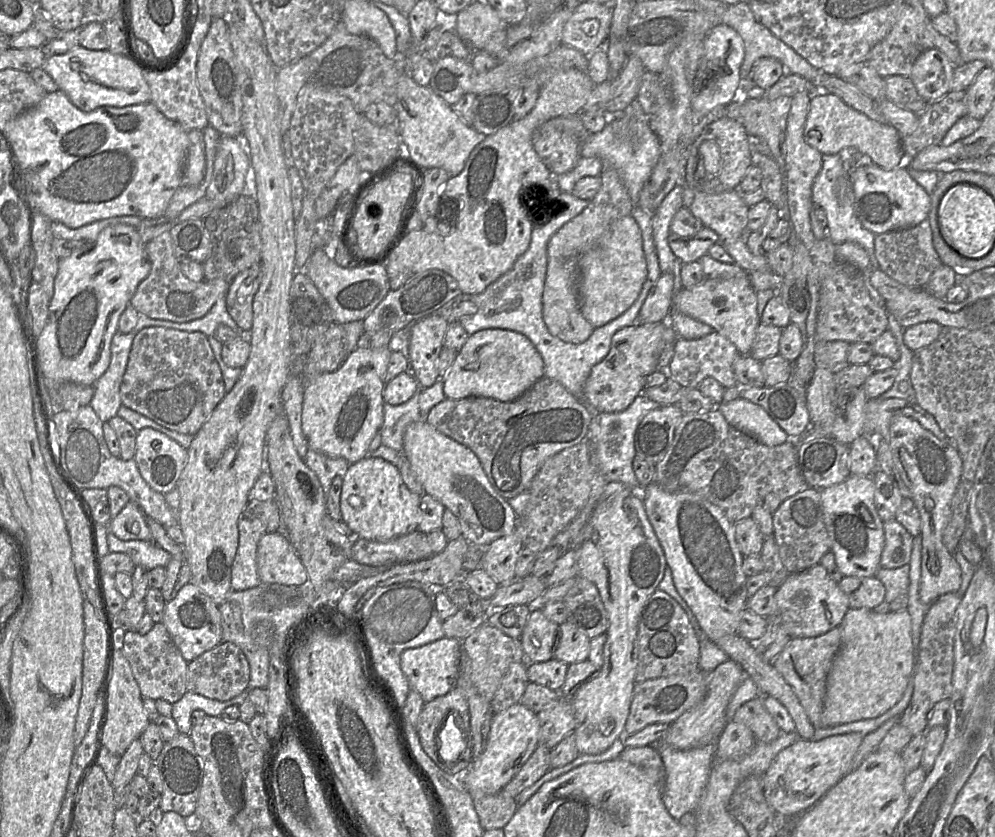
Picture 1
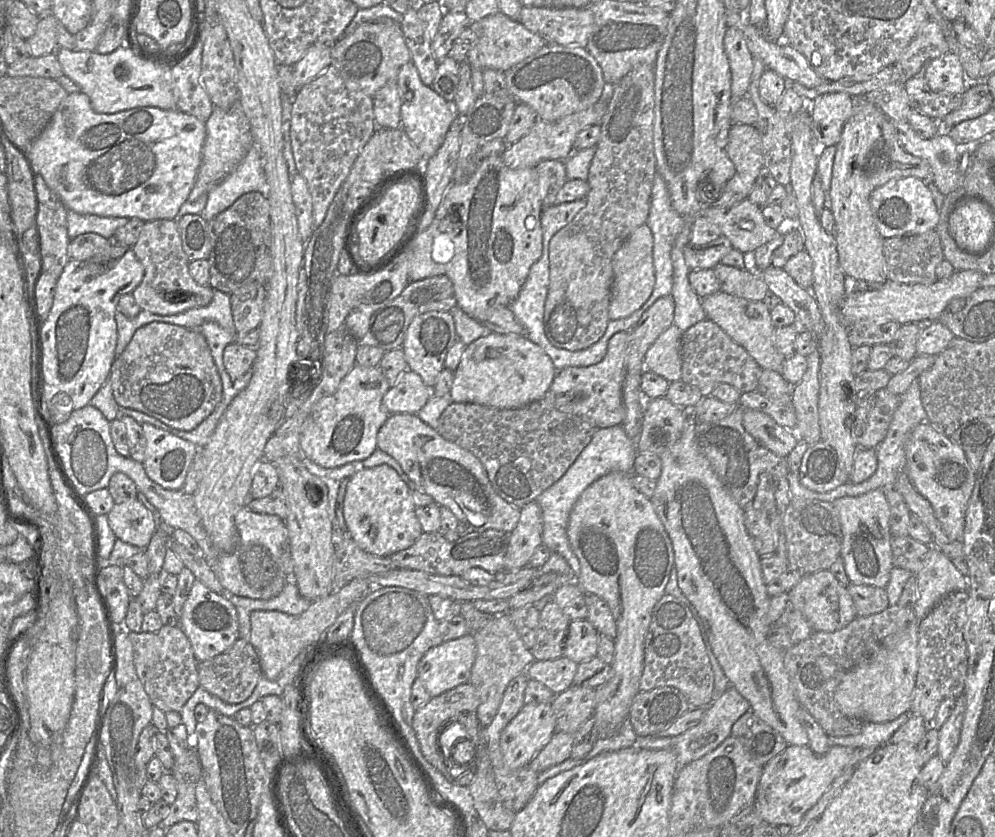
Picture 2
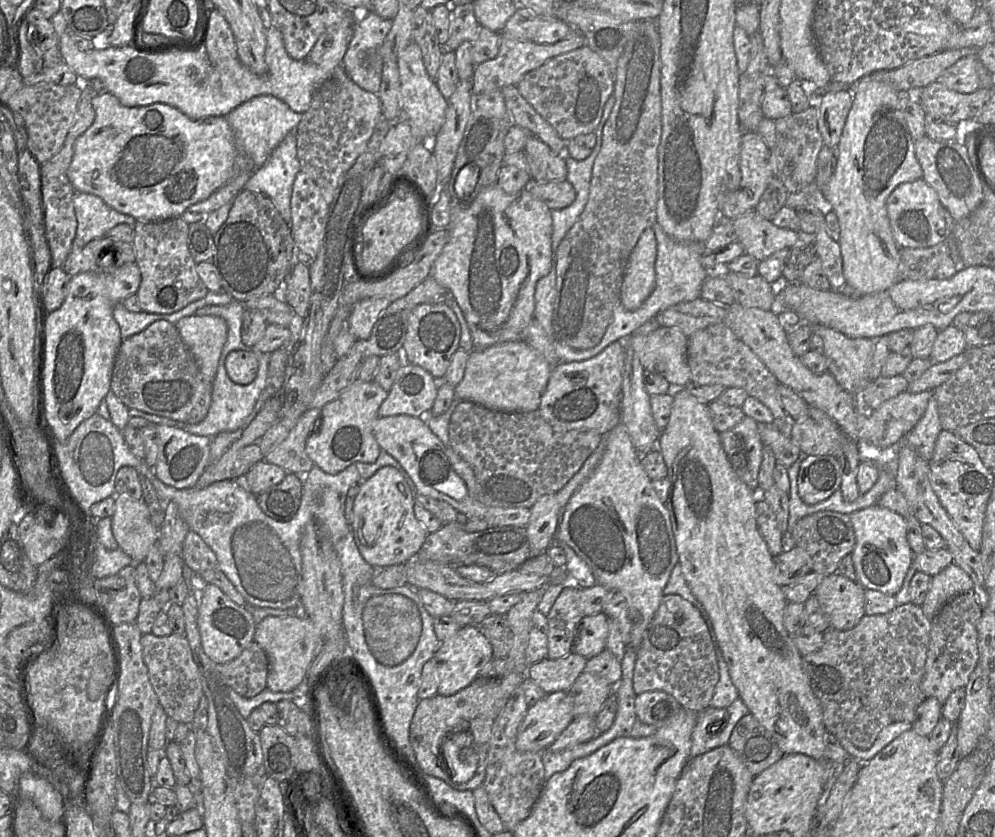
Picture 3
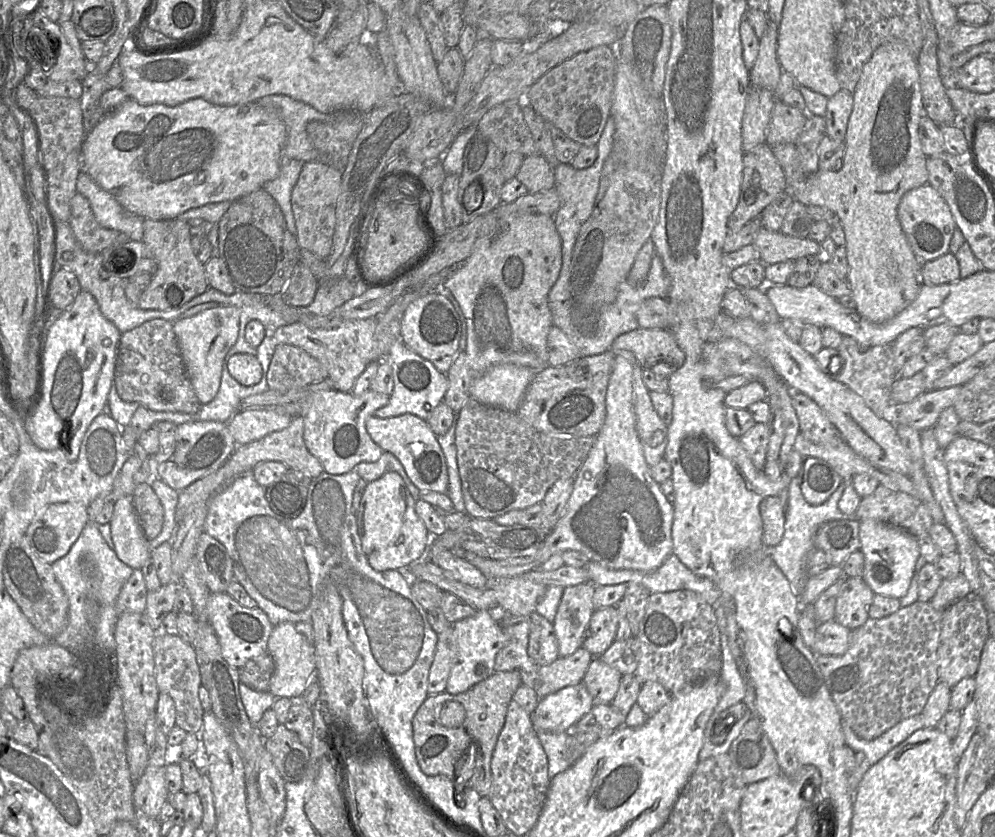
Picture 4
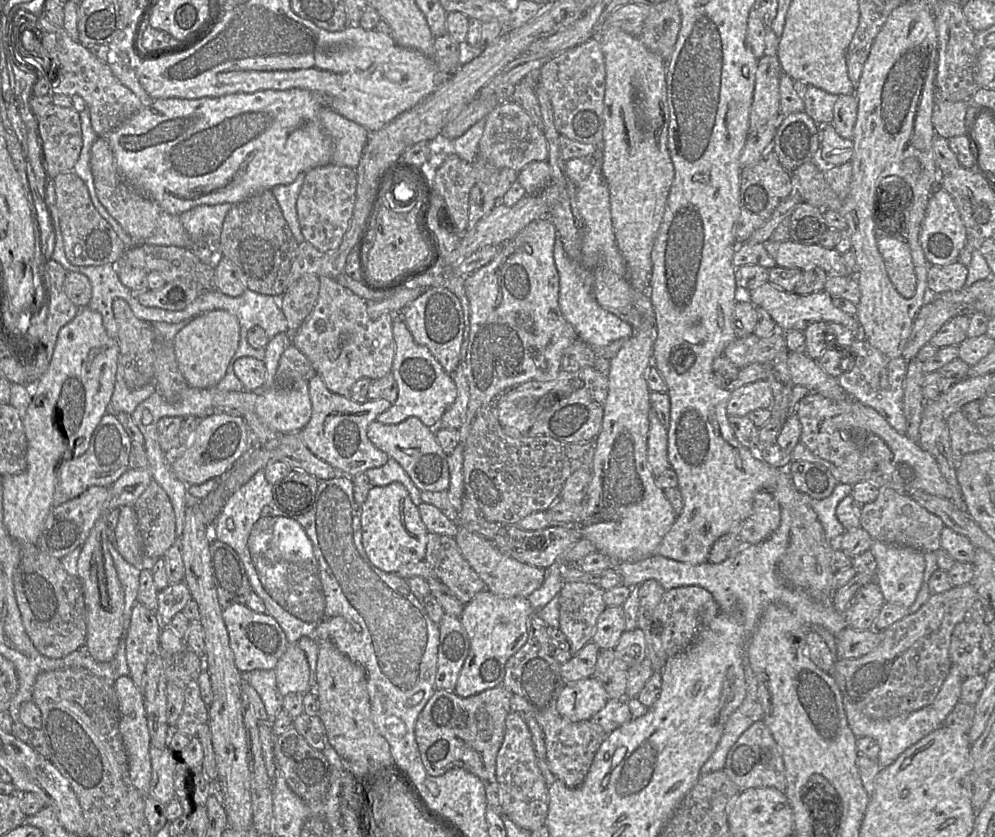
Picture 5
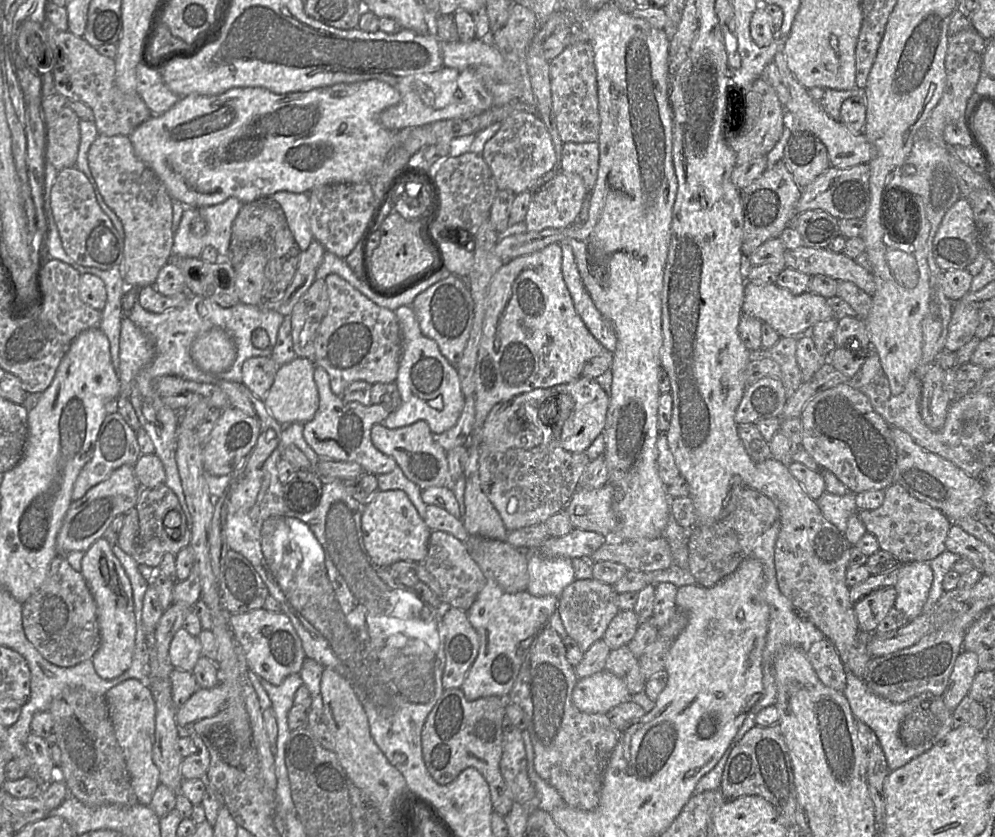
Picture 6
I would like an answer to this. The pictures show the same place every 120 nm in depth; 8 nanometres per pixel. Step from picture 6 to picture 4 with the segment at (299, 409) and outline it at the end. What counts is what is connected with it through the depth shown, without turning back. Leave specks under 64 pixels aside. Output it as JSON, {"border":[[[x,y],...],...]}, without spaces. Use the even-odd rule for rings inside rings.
{"border":[[[245,410],[238,411],[227,426],[237,446],[242,446],[287,428],[292,419],[288,414],[273,410]]]}

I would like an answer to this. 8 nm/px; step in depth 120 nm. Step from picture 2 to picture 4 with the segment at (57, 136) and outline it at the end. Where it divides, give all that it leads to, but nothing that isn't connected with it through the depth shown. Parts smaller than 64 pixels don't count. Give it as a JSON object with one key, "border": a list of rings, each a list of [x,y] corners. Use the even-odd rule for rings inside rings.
{"border":[[[201,98],[190,99],[176,106],[165,104],[142,105],[134,99],[127,99],[116,110],[105,115],[100,122],[85,136],[81,146],[81,171],[87,173],[103,190],[110,193],[127,211],[150,220],[173,220],[182,213],[210,203],[222,201],[234,202],[239,198],[260,189],[263,185],[275,179],[280,172],[281,151],[286,142],[287,130],[282,119],[274,111],[257,102],[235,106],[220,106]]]}

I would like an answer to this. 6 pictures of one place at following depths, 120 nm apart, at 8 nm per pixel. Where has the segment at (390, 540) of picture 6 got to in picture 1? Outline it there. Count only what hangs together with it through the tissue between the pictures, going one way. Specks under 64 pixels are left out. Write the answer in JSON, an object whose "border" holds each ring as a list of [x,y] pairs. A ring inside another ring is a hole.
{"border":[[[366,456],[358,462],[350,464],[343,477],[340,511],[344,521],[353,531],[355,537],[388,541],[417,530],[419,501],[420,496],[412,493],[404,484],[398,468],[382,458]]]}

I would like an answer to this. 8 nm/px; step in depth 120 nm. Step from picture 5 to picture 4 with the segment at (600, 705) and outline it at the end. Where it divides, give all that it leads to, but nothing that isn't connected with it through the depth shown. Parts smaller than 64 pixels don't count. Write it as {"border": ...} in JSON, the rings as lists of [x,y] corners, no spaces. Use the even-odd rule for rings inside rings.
{"border":[[[581,682],[540,698],[531,721],[536,732],[569,732],[593,707],[592,696]]]}

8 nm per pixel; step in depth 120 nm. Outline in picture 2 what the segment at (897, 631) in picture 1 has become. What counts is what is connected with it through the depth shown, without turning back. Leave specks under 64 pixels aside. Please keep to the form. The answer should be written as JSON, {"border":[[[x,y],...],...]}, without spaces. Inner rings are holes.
{"border":[[[918,622],[886,637],[868,658],[852,668],[837,686],[834,699],[839,710],[864,723],[883,723],[910,712],[918,671]]]}

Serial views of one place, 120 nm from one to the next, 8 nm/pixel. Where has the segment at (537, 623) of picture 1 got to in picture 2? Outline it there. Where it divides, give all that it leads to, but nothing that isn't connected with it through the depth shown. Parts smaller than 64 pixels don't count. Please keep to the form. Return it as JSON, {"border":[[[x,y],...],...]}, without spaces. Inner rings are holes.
{"border":[[[550,600],[540,611],[536,640],[530,649],[534,660],[550,660],[563,656],[570,619]]]}

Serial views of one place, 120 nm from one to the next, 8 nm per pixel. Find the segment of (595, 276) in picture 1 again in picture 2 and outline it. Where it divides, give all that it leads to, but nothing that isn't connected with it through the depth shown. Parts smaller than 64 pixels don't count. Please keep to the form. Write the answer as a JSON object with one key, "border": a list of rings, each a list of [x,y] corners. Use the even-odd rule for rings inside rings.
{"border":[[[644,224],[637,227],[615,253],[612,260],[614,283],[608,310],[609,320],[629,317],[649,299],[655,285],[653,246],[653,234]]]}

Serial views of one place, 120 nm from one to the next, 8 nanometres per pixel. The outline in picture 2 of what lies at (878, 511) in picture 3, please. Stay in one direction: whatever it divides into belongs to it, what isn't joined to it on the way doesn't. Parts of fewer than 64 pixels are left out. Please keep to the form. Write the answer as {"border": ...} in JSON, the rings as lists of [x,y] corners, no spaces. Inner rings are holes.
{"border":[[[883,489],[856,497],[842,497],[832,502],[837,510],[842,531],[840,557],[852,584],[886,588],[893,566],[889,518],[890,509]]]}

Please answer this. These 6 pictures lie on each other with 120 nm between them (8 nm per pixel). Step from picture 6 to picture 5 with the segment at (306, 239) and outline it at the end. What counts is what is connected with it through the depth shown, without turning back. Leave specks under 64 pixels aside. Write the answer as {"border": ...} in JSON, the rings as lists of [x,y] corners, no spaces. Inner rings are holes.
{"border":[[[300,173],[291,184],[277,185],[270,190],[278,201],[283,216],[298,244],[306,241],[301,232],[296,209],[297,199],[305,180],[305,174]]]}

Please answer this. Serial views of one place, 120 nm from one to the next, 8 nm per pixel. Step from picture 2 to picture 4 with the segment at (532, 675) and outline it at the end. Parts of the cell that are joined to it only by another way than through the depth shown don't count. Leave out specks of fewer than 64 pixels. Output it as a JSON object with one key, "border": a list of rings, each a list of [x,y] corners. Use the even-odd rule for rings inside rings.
{"border":[[[582,646],[572,655],[559,657],[539,668],[536,693],[539,698],[582,682],[594,656]]]}

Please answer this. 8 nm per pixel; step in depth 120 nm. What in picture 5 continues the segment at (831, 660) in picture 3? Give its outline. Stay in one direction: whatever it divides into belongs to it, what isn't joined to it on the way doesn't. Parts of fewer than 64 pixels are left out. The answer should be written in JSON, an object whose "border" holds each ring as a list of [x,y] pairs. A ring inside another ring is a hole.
{"border":[[[971,583],[953,586],[943,593],[931,594],[925,604],[880,632],[880,644],[860,658],[836,659],[833,673],[841,693],[847,694],[853,703],[872,719],[886,719],[919,710],[931,705],[946,679],[952,662],[949,656],[954,627],[964,619],[966,612],[978,599]]]}

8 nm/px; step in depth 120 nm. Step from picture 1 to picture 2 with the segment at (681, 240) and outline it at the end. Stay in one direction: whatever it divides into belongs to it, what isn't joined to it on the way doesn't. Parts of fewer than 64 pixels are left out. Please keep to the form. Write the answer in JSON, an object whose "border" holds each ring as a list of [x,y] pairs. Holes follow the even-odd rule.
{"border":[[[722,235],[700,246],[693,245],[689,241],[689,243],[683,247],[682,251],[686,265],[690,270],[694,270],[713,269],[718,263],[721,263],[722,258],[732,249],[733,246],[731,242]]]}

